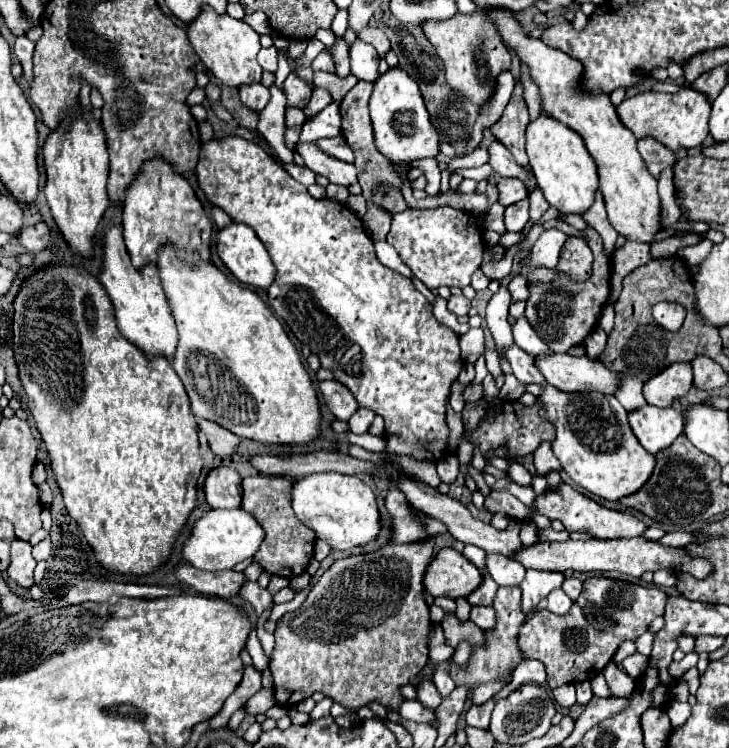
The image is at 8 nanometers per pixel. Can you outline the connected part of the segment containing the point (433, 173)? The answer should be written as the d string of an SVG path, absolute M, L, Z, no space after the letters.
M435 158L415 160L410 164L410 166L423 171L423 174L427 180L425 191L428 195L433 196L439 193L441 185L441 174L438 161Z

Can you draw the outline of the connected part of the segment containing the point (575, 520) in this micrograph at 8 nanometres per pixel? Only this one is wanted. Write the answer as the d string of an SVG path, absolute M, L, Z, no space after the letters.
M561 484L559 490L549 490L543 496L535 498L535 508L539 510L539 514L547 516L547 518L557 518L563 522L567 532L585 532L593 538L633 538L633 536L641 536L647 526L637 520L635 516L627 514L627 512L619 512L619 510L609 510L601 504L597 504L595 500L579 494L577 490L573 490L567 484Z

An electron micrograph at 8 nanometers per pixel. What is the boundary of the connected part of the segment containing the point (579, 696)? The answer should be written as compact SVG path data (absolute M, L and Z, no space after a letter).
M588 680L578 682L575 684L576 689L576 701L580 704L586 705L592 698L591 685Z

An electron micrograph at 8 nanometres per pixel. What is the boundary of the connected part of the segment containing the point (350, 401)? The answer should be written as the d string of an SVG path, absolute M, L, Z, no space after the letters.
M323 380L319 382L319 390L323 394L325 404L339 420L349 420L351 414L359 408L353 394L337 380Z

